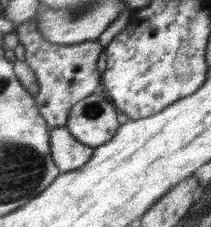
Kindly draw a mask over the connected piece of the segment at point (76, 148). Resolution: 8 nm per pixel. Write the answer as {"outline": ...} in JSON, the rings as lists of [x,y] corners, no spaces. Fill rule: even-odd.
{"outline":[[[66,126],[51,128],[51,156],[61,173],[82,168],[90,161],[95,148],[84,145]]]}

